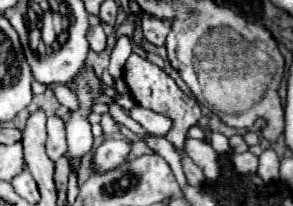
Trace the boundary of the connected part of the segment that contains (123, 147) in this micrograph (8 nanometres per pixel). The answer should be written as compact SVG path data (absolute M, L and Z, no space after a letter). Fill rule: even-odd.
M109 139L109 141L101 143L99 149L95 151L93 163L97 165L97 171L115 169L115 165L121 165L127 159L129 151L131 151L131 143L129 141Z

